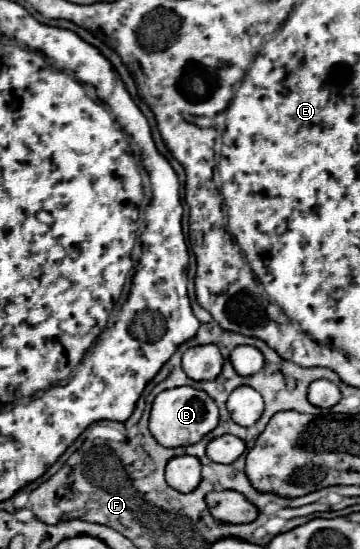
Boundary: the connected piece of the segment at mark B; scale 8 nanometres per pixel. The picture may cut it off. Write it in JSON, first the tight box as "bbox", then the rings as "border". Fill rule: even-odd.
{"bbox":[150,386,218,448],"border":[[[190,386],[164,390],[162,394],[156,396],[156,400],[152,404],[150,432],[156,438],[156,442],[166,448],[180,448],[180,446],[198,444],[216,426],[218,426],[218,406],[202,390],[196,390]]]}

